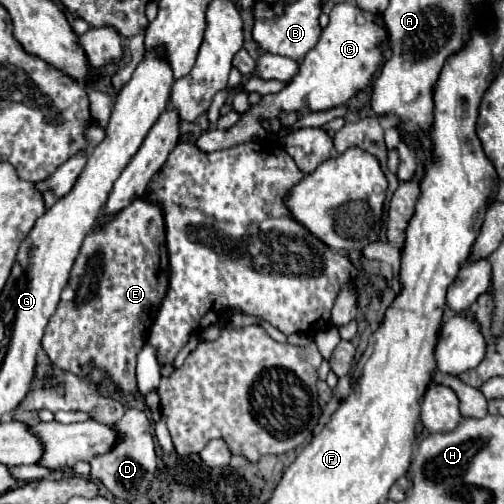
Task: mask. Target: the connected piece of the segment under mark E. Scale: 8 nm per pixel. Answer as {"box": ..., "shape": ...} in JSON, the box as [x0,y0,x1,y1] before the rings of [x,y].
{"box":[42,199,168,393],"shape":[[[150,199],[132,201],[100,233],[94,225],[42,337],[42,349],[50,361],[64,371],[94,381],[100,381],[98,369],[102,369],[122,393],[136,391],[136,353],[144,347],[166,295],[168,269],[164,213]]]}

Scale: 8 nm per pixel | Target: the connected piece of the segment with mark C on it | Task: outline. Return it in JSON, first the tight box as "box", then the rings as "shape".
{"box":[196,1,386,153],"shape":[[[350,1],[334,5],[334,9],[330,11],[328,27],[322,31],[316,47],[310,49],[308,55],[304,57],[296,77],[282,91],[264,95],[260,103],[244,111],[240,115],[240,121],[232,129],[204,131],[196,143],[198,149],[210,153],[210,151],[220,151],[220,149],[230,149],[248,141],[260,141],[264,137],[262,121],[274,119],[282,111],[284,113],[308,113],[308,111],[312,113],[312,111],[328,111],[328,109],[346,105],[348,99],[356,91],[364,89],[372,81],[376,69],[382,63],[382,51],[378,51],[378,45],[384,39],[386,39],[386,29],[384,29],[384,21],[380,13],[364,13],[360,7],[356,7]]]}

